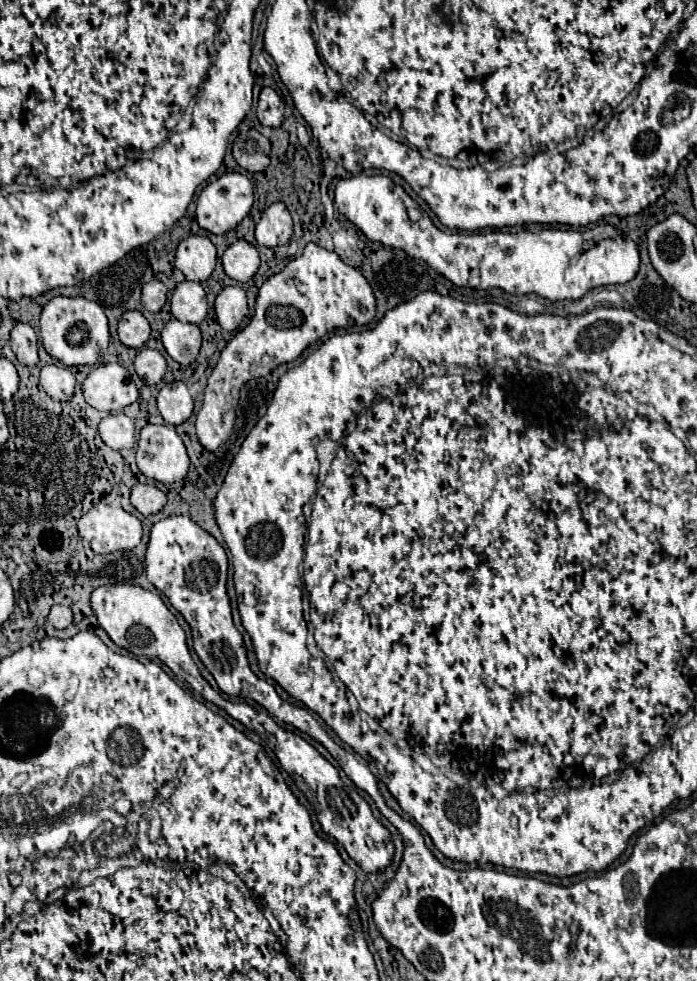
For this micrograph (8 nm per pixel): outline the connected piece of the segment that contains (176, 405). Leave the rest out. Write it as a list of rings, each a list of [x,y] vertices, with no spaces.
[[[167,382],[159,396],[157,408],[167,424],[183,424],[193,414],[193,398],[183,382]]]

